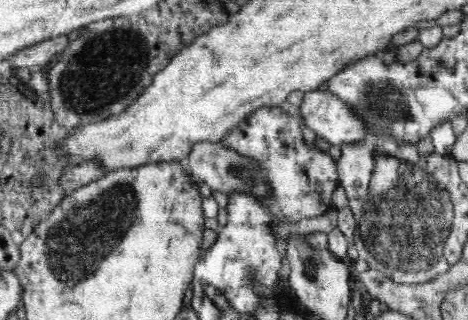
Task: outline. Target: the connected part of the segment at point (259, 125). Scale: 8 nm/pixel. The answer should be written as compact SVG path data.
M266 107L256 110L252 116L248 116L240 122L237 129L230 132L224 140L220 140L225 146L232 147L241 154L250 155L260 161L262 171L269 176L269 184L276 190L276 202L274 209L278 215L285 218L302 220L302 218L316 218L332 208L332 194L339 185L337 166L330 153L322 151L315 145L309 146L304 141L300 119L293 111L284 112L280 107Z

